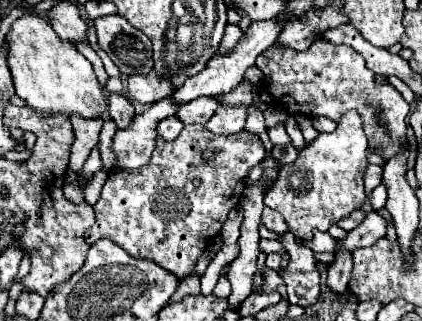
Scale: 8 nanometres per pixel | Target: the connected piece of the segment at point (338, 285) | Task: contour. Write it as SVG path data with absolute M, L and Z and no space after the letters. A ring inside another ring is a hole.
M340 248L338 254L336 254L336 262L328 268L328 286L342 294L348 286L348 280L350 280L350 270L352 270L352 254L350 250L344 250Z

